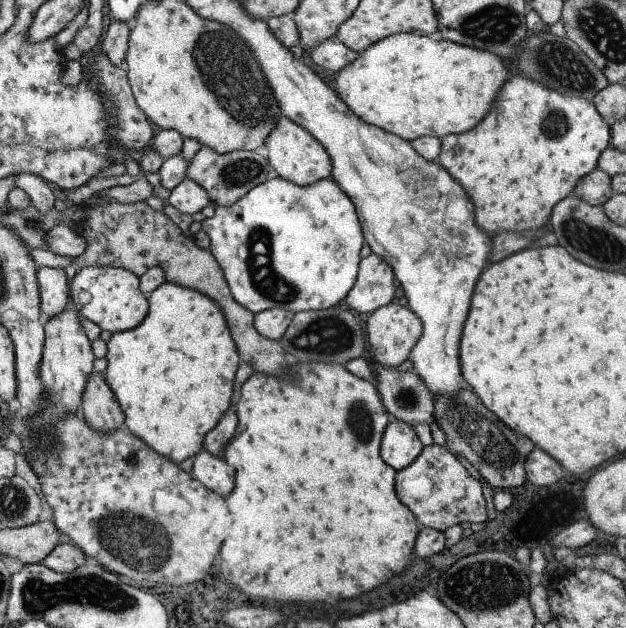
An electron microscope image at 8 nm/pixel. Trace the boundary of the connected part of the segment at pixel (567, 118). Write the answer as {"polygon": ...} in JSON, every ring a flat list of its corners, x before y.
{"polygon":[[514,72,487,118,471,132,443,138,443,148,436,161,473,200,475,224,481,230,493,234,497,230,525,232,545,226,557,202,573,194,576,184,598,168,599,157,610,146,610,138,610,122,599,114,592,102,547,90,546,86]]}

